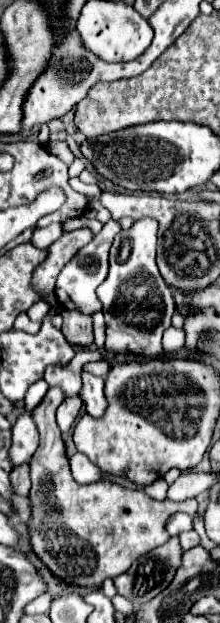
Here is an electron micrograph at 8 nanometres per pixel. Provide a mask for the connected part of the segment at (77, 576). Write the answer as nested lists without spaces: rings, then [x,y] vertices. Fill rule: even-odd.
[[[49,388],[43,402],[33,410],[41,442],[31,458],[31,504],[33,518],[29,524],[31,546],[47,568],[79,586],[99,586],[105,578],[115,578],[143,554],[169,540],[165,522],[175,512],[197,512],[197,500],[171,502],[155,500],[143,492],[123,488],[113,482],[95,482],[81,486],[73,480],[65,444],[55,422],[55,410],[65,400],[63,390]]]

